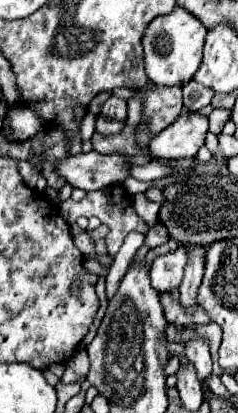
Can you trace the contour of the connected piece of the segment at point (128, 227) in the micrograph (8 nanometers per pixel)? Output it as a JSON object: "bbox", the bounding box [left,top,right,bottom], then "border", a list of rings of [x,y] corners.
{"bbox":[60,185,150,257],"border":[[[110,185],[110,187],[106,187],[106,189],[88,193],[82,201],[72,201],[72,199],[68,199],[68,201],[64,201],[64,203],[60,205],[60,211],[62,217],[70,225],[75,224],[80,216],[98,217],[102,223],[106,223],[106,225],[110,227],[110,233],[108,233],[108,237],[106,237],[106,245],[108,245],[108,253],[110,253],[112,257],[118,253],[118,249],[122,247],[122,243],[124,243],[124,239],[126,239],[128,233],[132,233],[132,231],[148,233],[148,229],[150,229],[150,225],[144,223],[144,221],[136,215],[136,211],[132,209],[132,197],[130,197],[130,193],[128,193],[124,187],[120,187],[120,185]]]}

